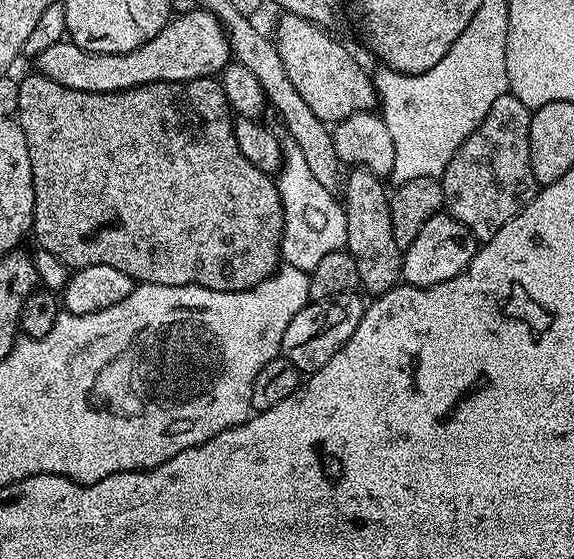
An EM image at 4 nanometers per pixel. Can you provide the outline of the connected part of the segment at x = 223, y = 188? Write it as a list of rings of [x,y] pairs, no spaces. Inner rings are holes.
[[[31,72],[19,81],[20,104],[16,121],[28,140],[28,156],[32,160],[34,177],[34,225],[32,238],[43,250],[52,252],[68,268],[81,268],[92,264],[108,264],[128,272],[135,283],[164,284],[165,286],[203,286],[209,290],[250,290],[256,284],[276,273],[282,262],[282,233],[284,208],[280,200],[277,181],[271,175],[255,168],[240,148],[236,148],[234,118],[221,85],[214,78],[197,78],[191,82],[153,82],[115,94],[76,92],[64,88],[44,75]]]

